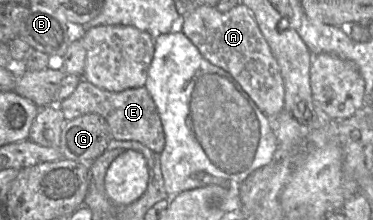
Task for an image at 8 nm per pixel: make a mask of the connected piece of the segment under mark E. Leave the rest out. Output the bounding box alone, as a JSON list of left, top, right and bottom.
[57,79,165,153]

